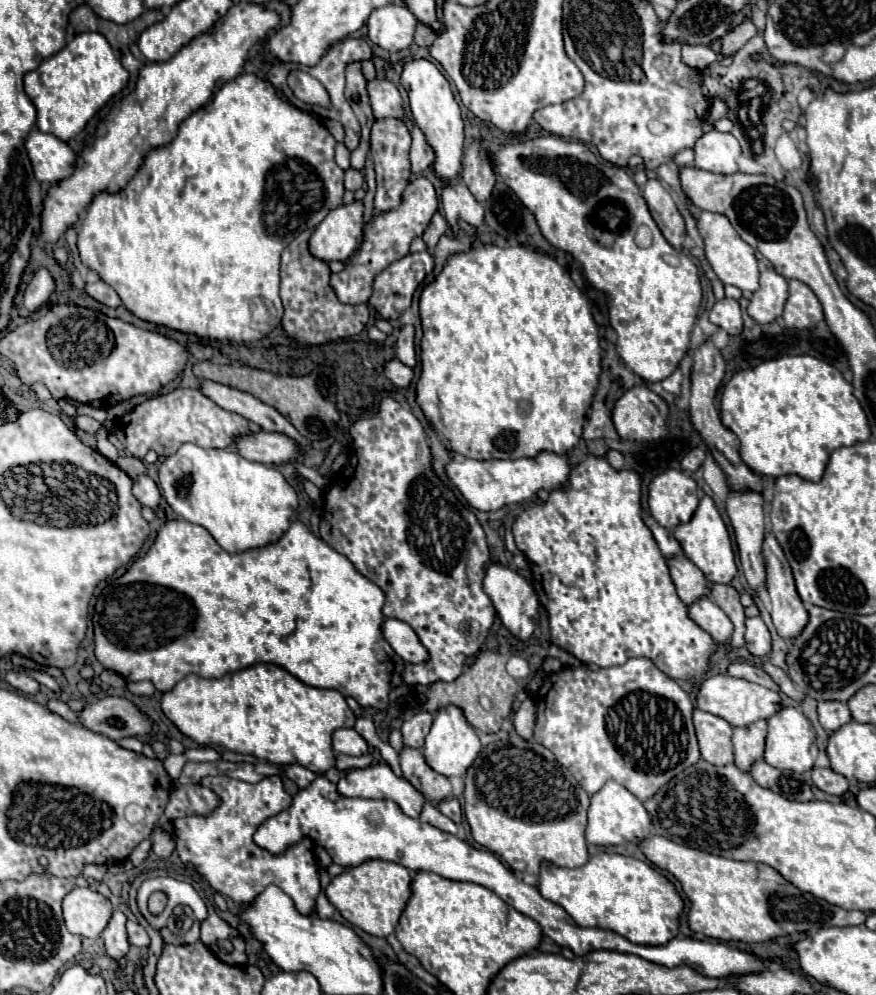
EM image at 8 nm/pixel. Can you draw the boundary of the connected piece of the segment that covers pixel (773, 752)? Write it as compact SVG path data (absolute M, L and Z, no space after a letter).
M782 706L780 712L768 718L768 736L766 736L766 752L764 760L780 770L792 770L792 772L806 772L814 768L814 762L818 758L818 742L816 732L810 724L810 720L804 716L804 712L798 706Z

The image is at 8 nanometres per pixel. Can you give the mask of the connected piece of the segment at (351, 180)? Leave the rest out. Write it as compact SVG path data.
M348 168L346 176L344 176L344 186L346 186L346 190L352 190L352 192L358 190L358 188L362 188L364 186L364 174L358 172L358 170Z

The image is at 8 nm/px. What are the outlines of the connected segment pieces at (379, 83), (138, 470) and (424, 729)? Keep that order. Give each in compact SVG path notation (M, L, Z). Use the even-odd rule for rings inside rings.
M376 78L368 82L374 118L404 118L404 102L394 82Z
M120 456L120 458L116 460L116 464L118 464L130 478L136 478L136 476L140 476L140 474L146 472L146 466L142 464L142 460L138 460L138 458L134 458L134 456Z
M420 712L416 716L412 716L410 720L406 720L400 728L402 738L404 738L404 746L406 748L416 748L422 750L424 746L424 736L430 732L434 716L430 712Z

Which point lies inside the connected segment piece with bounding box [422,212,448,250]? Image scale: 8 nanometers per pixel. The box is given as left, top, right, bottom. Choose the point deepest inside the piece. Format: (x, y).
(438, 226)

